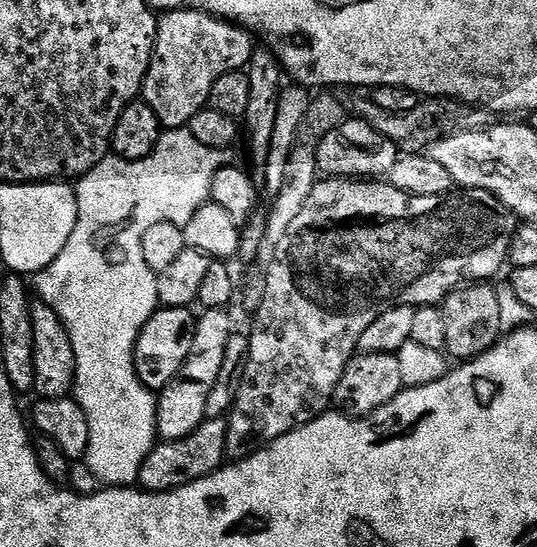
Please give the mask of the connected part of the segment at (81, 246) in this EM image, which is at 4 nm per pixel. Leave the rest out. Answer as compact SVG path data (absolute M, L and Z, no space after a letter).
M168 130L158 146L145 160L121 160L112 154L85 176L79 177L76 190L76 221L70 242L62 246L62 254L50 266L35 273L34 292L62 318L66 334L74 346L76 387L74 398L90 422L90 446L86 465L104 486L132 486L140 479L142 462L158 443L156 435L156 402L153 389L147 388L134 370L134 346L142 326L156 312L158 298L157 273L142 258L142 234L157 222L185 225L202 205L209 203L210 182L226 163L225 153L202 146L186 130Z

